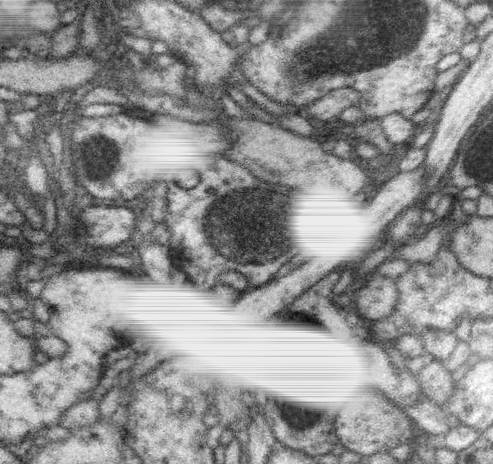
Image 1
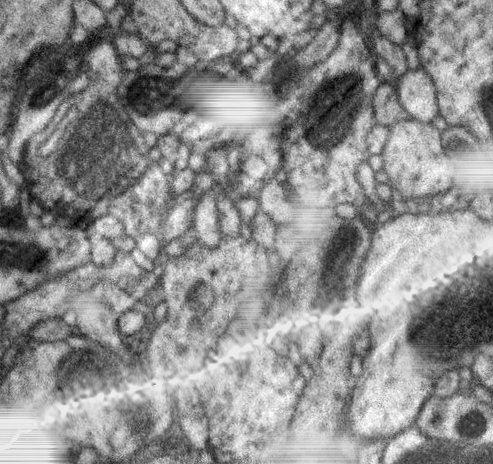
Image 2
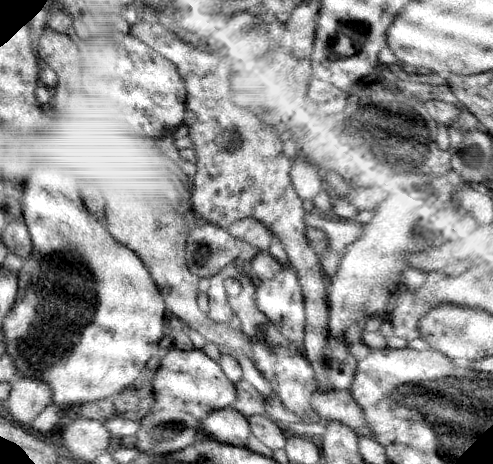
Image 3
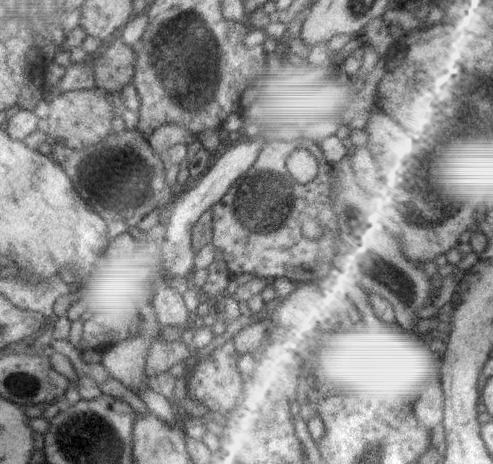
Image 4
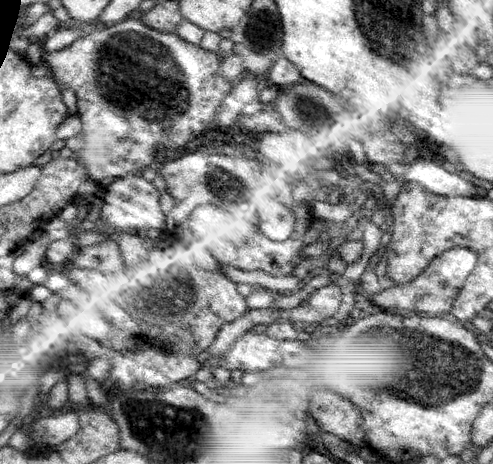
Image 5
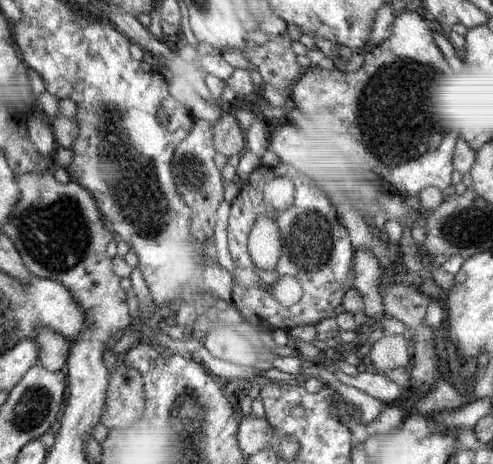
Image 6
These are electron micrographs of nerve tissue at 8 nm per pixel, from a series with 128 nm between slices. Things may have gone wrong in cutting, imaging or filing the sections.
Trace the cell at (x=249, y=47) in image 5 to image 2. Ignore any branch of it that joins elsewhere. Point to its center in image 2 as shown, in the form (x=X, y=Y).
(x=459, y=198)

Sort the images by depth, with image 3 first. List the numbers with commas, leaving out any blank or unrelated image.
3, 2, 5, 6, 4, 1

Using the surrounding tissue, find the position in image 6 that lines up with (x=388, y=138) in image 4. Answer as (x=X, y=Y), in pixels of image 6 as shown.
(x=192, y=160)

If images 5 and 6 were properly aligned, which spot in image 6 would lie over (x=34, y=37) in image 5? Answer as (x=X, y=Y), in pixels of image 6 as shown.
(x=429, y=8)

